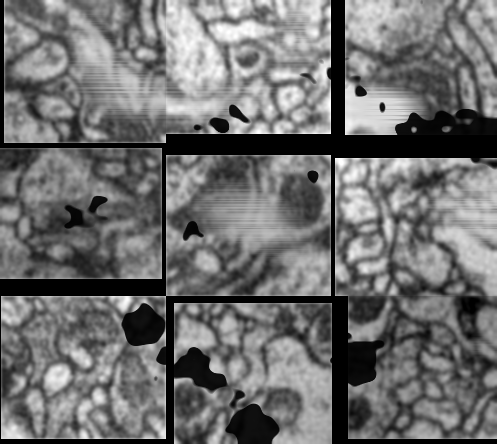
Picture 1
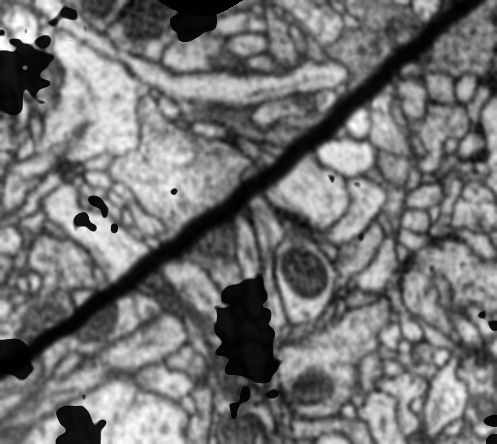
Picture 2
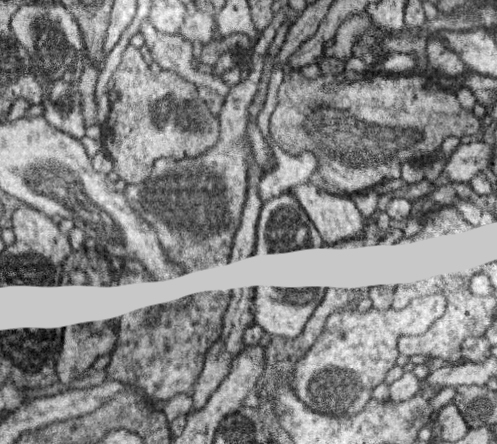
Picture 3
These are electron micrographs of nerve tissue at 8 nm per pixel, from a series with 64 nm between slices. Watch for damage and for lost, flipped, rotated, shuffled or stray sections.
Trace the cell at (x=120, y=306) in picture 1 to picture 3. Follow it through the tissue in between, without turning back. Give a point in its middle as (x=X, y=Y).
(x=388, y=16)

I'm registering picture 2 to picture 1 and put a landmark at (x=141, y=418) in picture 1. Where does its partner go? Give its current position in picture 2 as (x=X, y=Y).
(x=424, y=88)

